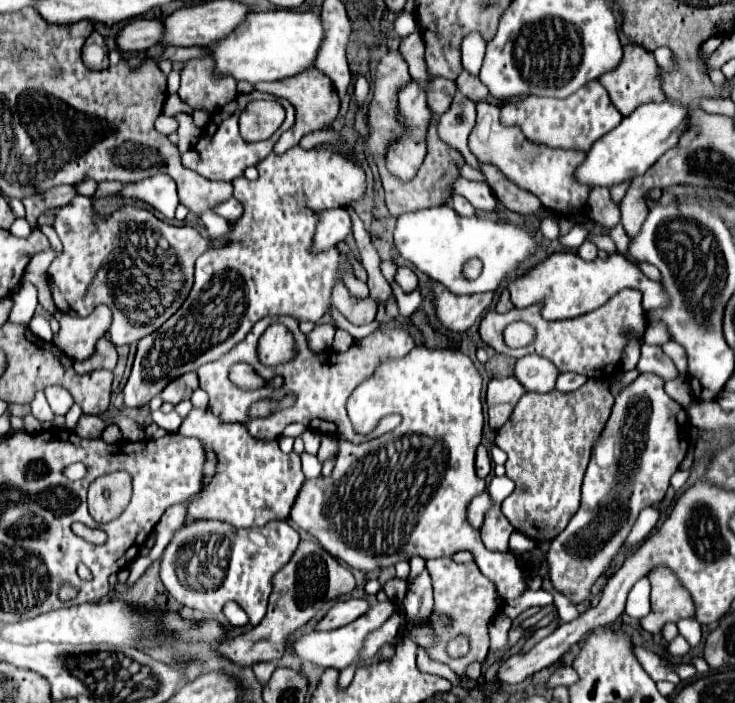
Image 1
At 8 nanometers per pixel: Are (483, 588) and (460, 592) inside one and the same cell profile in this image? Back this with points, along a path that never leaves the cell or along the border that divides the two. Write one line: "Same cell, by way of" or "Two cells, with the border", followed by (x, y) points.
Same cell, by way of (473, 598)

